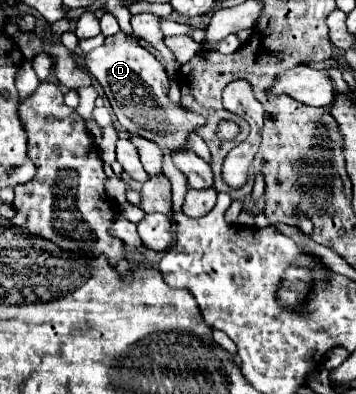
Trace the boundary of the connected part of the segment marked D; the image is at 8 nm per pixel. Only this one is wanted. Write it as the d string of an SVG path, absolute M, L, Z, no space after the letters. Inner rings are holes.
M116 33L104 41L102 47L90 51L84 59L84 65L90 75L94 75L114 113L118 123L148 141L154 141L162 151L188 151L188 135L200 127L200 115L188 113L182 105L176 105L168 99L170 79L162 63L148 53L136 39L128 39L124 33Z

